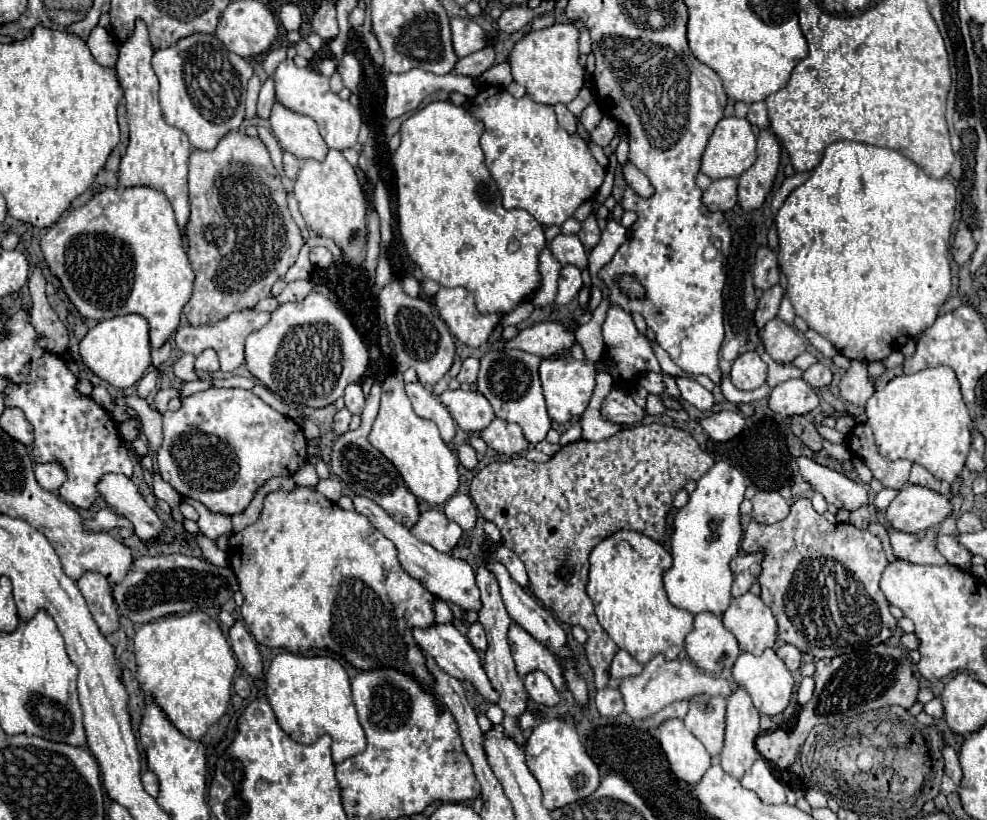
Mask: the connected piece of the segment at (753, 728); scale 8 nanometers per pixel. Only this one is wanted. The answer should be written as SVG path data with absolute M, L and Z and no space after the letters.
M734 686L734 692L728 696L726 708L726 740L720 754L722 768L732 778L740 780L744 772L760 758L756 750L756 736L760 734L760 714L754 708L750 696L744 688Z

